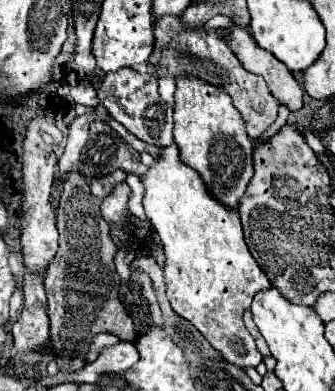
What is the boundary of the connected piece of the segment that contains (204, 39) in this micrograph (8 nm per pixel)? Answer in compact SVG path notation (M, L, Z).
M165 16L165 20L155 22L155 50L153 50L151 60L159 60L159 64L161 64L157 74L169 72L175 78L183 76L183 74L193 74L193 76L199 76L199 78L223 88L233 98L235 108L243 114L245 124L247 124L247 134L251 138L259 138L277 118L277 110L281 104L269 92L269 88L265 86L265 80L261 76L243 68L243 64L239 62L235 52L221 40L221 30L205 32L203 28L197 28L197 30L189 32L181 26L181 18Z

